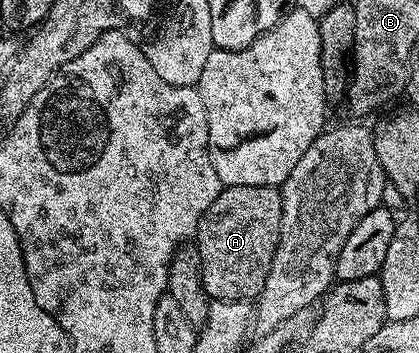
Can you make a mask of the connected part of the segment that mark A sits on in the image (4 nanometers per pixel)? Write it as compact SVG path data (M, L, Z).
M228 186L216 196L208 212L198 222L196 245L202 261L202 287L207 296L216 302L253 303L268 280L272 256L280 236L282 219L282 191L276 186Z

